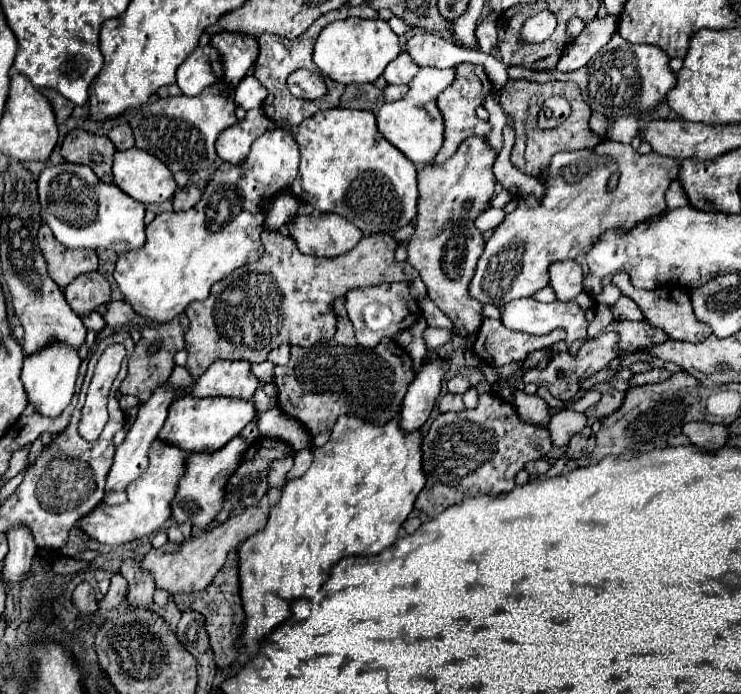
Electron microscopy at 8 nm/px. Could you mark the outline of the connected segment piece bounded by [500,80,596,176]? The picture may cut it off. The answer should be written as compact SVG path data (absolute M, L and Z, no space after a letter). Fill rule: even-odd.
M508 80L502 94L500 94L500 106L504 108L504 112L508 116L512 116L514 126L516 126L516 144L512 148L512 164L530 176L540 176L540 172L548 166L550 158L556 152L564 152L564 150L580 150L580 148L592 148L594 144L594 132L588 126L590 120L590 106L582 100L580 96L580 88L576 82L546 82L546 84L538 84L538 82L526 82L526 80ZM552 96L564 96L570 106L572 106L572 114L556 128L552 130L538 130L536 126L536 116L538 110L542 106L542 102Z

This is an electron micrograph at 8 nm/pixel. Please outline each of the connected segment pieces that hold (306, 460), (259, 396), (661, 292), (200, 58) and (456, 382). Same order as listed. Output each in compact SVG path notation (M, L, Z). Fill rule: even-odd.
M306 448L306 450L296 452L294 460L296 460L296 464L294 464L294 468L292 468L292 474L288 474L290 478L296 478L296 476L300 476L300 474L304 474L304 472L308 470L308 466L312 464L312 450Z
M258 388L256 390L256 394L254 394L254 406L260 410L260 412L266 412L266 410L270 410L270 408L276 408L276 398L270 398L262 388Z
M618 272L614 274L612 278L612 284L620 288L620 292L628 298L632 298L638 308L642 310L644 318L648 320L648 324L652 324L654 328L660 328L664 330L672 340L684 340L684 342L702 342L706 336L712 334L710 326L700 322L694 312L692 312L692 304L690 304L690 296L684 288L678 288L678 286L668 286L668 288L656 288L656 290L636 290L628 278L628 274L624 272Z
M198 46L176 72L176 84L186 96L198 96L204 88L224 78L224 66L216 48Z
M456 376L446 382L446 390L454 392L454 394L464 394L464 390L468 390L468 386L470 386L470 382L464 376Z

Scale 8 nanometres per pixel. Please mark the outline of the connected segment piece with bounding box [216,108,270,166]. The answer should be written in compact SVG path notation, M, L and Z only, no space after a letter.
M256 108L246 114L244 120L236 122L232 128L224 130L216 140L216 152L224 162L234 166L242 164L250 152L250 146L256 138L268 132L270 120L266 118L264 110Z

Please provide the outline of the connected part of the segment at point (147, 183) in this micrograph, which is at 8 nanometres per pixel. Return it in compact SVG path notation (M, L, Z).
M146 150L116 152L112 172L114 184L142 204L160 204L176 192L176 180L168 166Z

